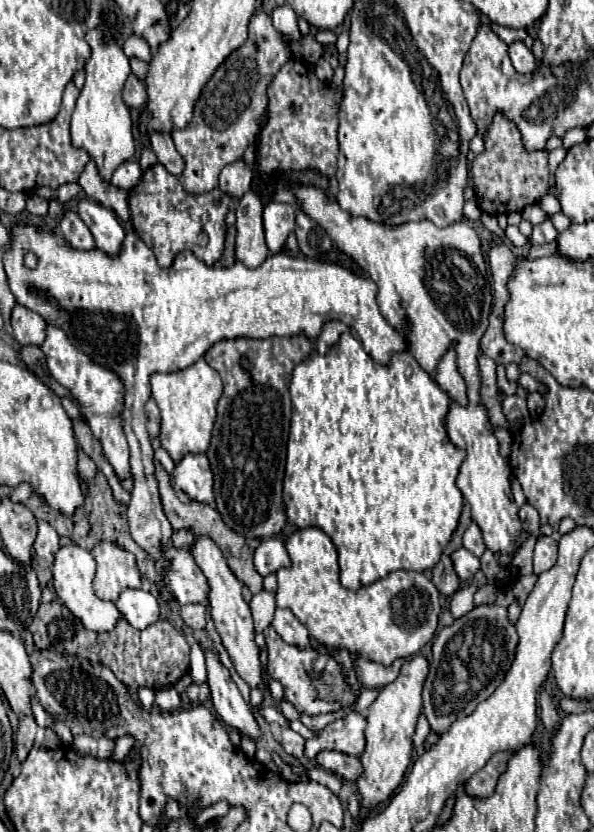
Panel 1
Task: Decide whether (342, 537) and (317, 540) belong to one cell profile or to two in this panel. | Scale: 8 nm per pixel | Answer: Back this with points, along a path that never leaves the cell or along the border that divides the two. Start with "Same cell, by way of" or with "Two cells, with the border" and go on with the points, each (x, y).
Two cells, with the border (293, 529), (315, 527), (323, 530), (331, 538), (337, 549), (341, 584), (349, 590), (358, 590)

